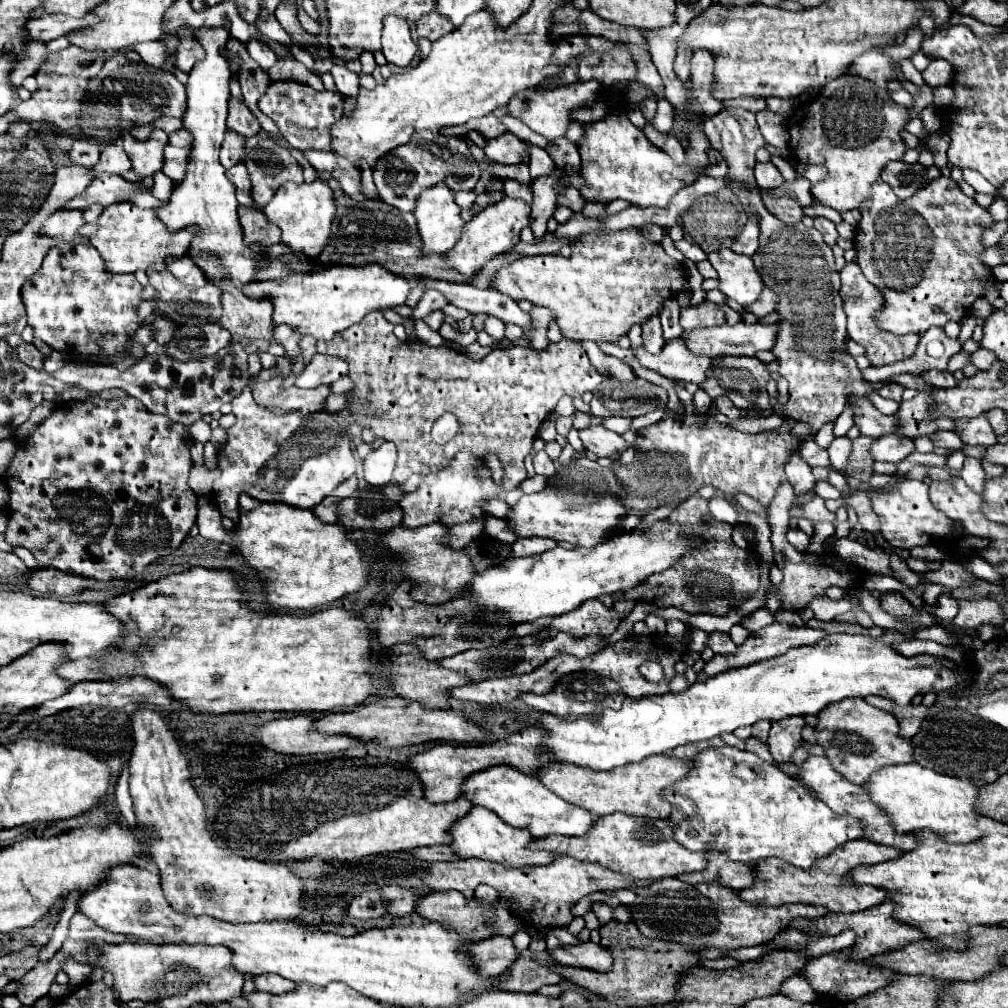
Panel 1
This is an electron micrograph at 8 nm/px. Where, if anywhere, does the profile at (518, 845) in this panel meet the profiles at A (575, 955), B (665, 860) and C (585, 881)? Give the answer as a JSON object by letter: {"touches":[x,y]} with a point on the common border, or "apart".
{"A":"apart","B":{"touches":[541,849]},"C":{"touches":[509,865]}}

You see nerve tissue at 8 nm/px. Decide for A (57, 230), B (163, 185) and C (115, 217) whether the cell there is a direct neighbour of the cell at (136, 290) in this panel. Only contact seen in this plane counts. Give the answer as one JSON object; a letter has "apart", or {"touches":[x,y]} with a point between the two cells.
{"A":{"touches":[67,240]},"B":"apart","C":{"touches":[101,258]}}

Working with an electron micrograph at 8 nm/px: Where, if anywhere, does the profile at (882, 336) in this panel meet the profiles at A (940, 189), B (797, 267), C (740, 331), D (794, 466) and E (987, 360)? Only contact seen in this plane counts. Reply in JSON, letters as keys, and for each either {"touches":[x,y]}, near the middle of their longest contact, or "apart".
{"A":{"touches":[882,306]},"B":{"touches":[842,303]},"C":"apart","D":"apart","E":"apart"}

